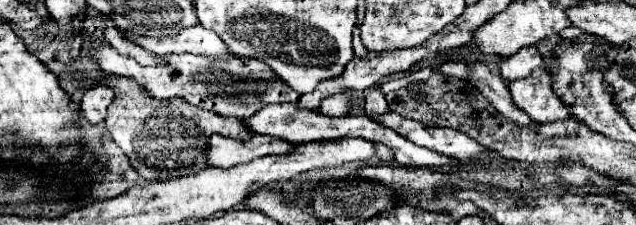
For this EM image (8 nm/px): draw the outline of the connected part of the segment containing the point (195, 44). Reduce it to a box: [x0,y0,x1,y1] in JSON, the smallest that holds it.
[121,25,229,55]

